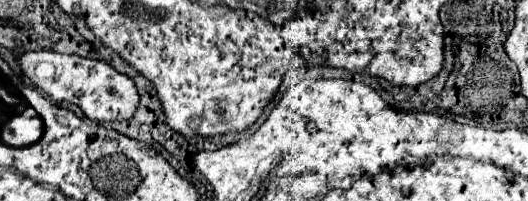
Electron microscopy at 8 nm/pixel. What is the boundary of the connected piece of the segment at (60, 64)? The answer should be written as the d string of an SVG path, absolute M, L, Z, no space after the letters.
M52 51L24 53L18 57L20 67L28 79L46 91L54 101L68 101L78 105L90 121L108 123L108 121L130 121L138 109L138 91L134 81L118 73L106 61L94 61L80 55L62 55Z

